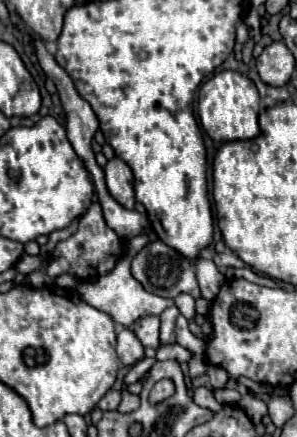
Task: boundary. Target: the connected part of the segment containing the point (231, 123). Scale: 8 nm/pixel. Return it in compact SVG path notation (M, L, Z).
M221 70L201 86L197 112L199 112L201 126L205 128L207 136L215 142L249 140L261 132L257 124L259 92L247 76L233 70Z

